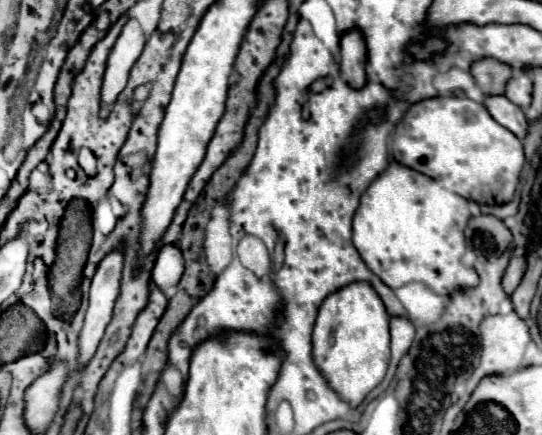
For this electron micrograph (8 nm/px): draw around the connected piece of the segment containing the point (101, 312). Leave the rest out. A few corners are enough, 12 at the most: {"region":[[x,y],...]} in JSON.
{"region":[[108,254],[92,278],[78,338],[78,368],[94,356],[118,298],[122,254]]}

